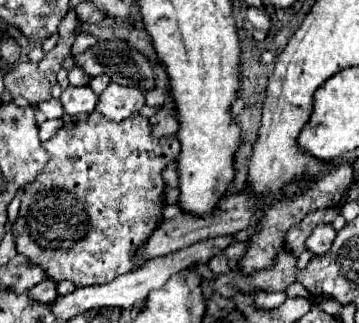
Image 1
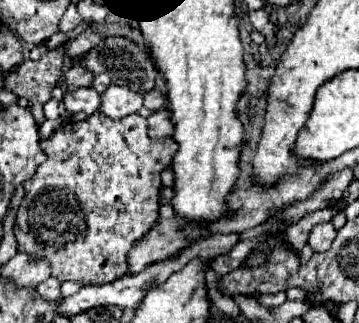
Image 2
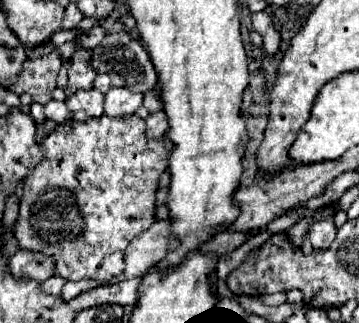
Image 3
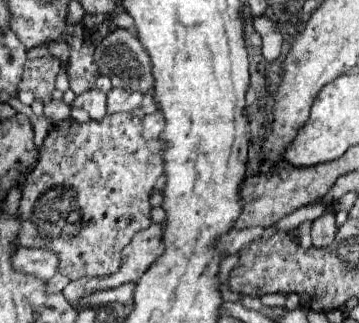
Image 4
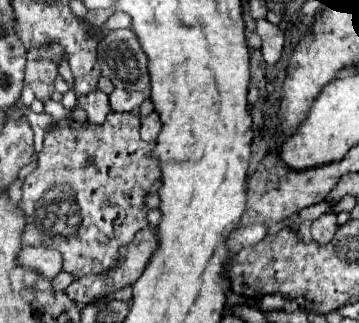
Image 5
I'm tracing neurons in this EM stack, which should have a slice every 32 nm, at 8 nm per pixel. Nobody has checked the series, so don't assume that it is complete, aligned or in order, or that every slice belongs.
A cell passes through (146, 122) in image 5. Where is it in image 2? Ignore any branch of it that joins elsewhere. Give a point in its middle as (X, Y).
(159, 125)

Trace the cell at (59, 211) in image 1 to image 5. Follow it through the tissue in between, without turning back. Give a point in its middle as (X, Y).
(87, 198)

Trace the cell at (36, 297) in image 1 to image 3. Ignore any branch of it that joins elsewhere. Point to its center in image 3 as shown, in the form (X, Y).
(54, 287)

